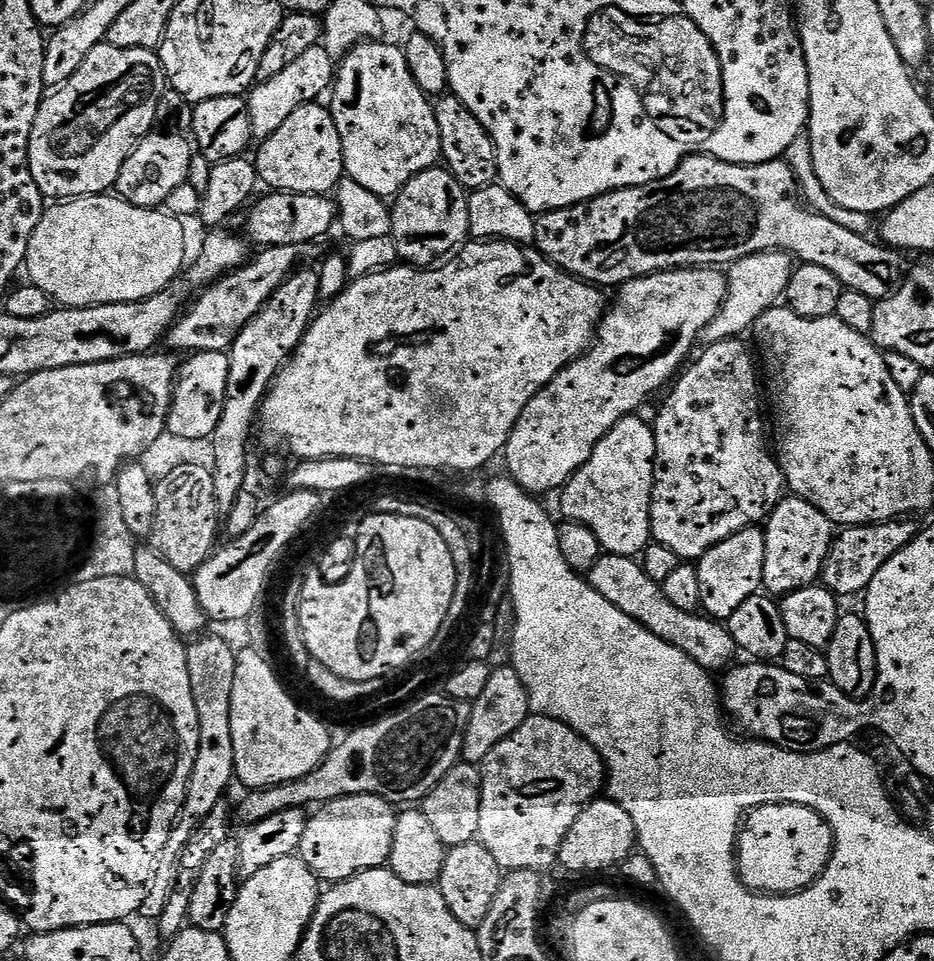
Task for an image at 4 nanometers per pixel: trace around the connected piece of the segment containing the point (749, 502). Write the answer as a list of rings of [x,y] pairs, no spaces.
[[[737,338],[735,340],[723,340],[717,344],[707,345],[707,347],[703,349],[704,353],[702,353],[700,357],[697,355],[695,359],[683,369],[679,379],[671,385],[670,391],[672,391],[672,393],[669,394],[668,401],[663,401],[654,427],[656,433],[656,465],[654,466],[652,505],[650,506],[652,540],[662,546],[670,546],[670,550],[674,550],[674,554],[678,554],[681,561],[684,562],[699,562],[711,548],[718,546],[718,542],[722,542],[726,538],[730,538],[742,530],[746,530],[747,528],[751,528],[759,525],[761,522],[767,521],[768,514],[773,512],[786,492],[784,472],[780,468],[780,461],[774,455],[773,449],[770,447],[770,440],[768,444],[767,438],[764,437],[764,420],[760,417],[760,392],[762,396],[762,380],[758,375],[758,360],[754,355],[754,352],[754,357],[752,357],[751,350],[743,344],[744,342],[743,339]]]

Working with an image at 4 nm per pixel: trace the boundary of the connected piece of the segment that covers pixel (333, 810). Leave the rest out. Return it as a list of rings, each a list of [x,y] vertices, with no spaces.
[[[341,796],[338,800],[330,800],[309,815],[298,855],[321,882],[327,882],[329,885],[348,880],[352,876],[357,876],[359,872],[371,868],[383,868],[387,865],[390,850],[394,846],[397,815],[397,809],[380,796]]]

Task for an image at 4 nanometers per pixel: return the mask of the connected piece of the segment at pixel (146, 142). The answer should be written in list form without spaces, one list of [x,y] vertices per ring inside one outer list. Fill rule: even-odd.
[[[159,130],[149,132],[130,154],[130,158],[126,158],[122,174],[118,174],[115,195],[139,208],[159,209],[167,205],[170,194],[174,194],[178,186],[188,183],[193,155],[194,148],[187,135]]]

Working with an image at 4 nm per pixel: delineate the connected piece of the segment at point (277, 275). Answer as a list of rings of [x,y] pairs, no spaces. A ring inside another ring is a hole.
[[[299,244],[294,246],[274,246],[265,248],[258,252],[258,256],[251,257],[246,263],[240,265],[235,271],[225,273],[222,279],[215,284],[209,285],[203,289],[195,300],[181,313],[179,319],[173,324],[166,337],[167,347],[174,352],[184,350],[186,354],[195,354],[197,352],[222,352],[231,349],[234,341],[237,340],[241,330],[249,324],[264,308],[268,299],[270,299],[278,289],[286,283],[289,276],[297,271],[300,259],[304,256],[305,249]]]

